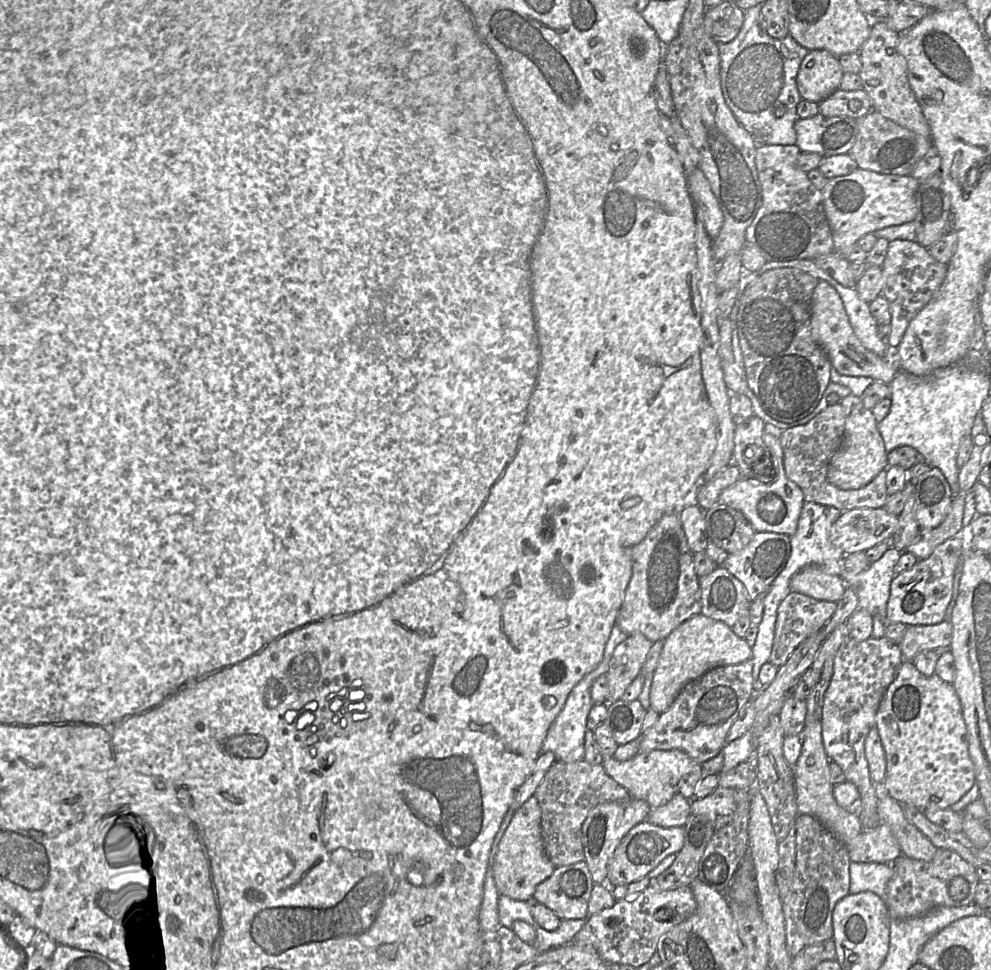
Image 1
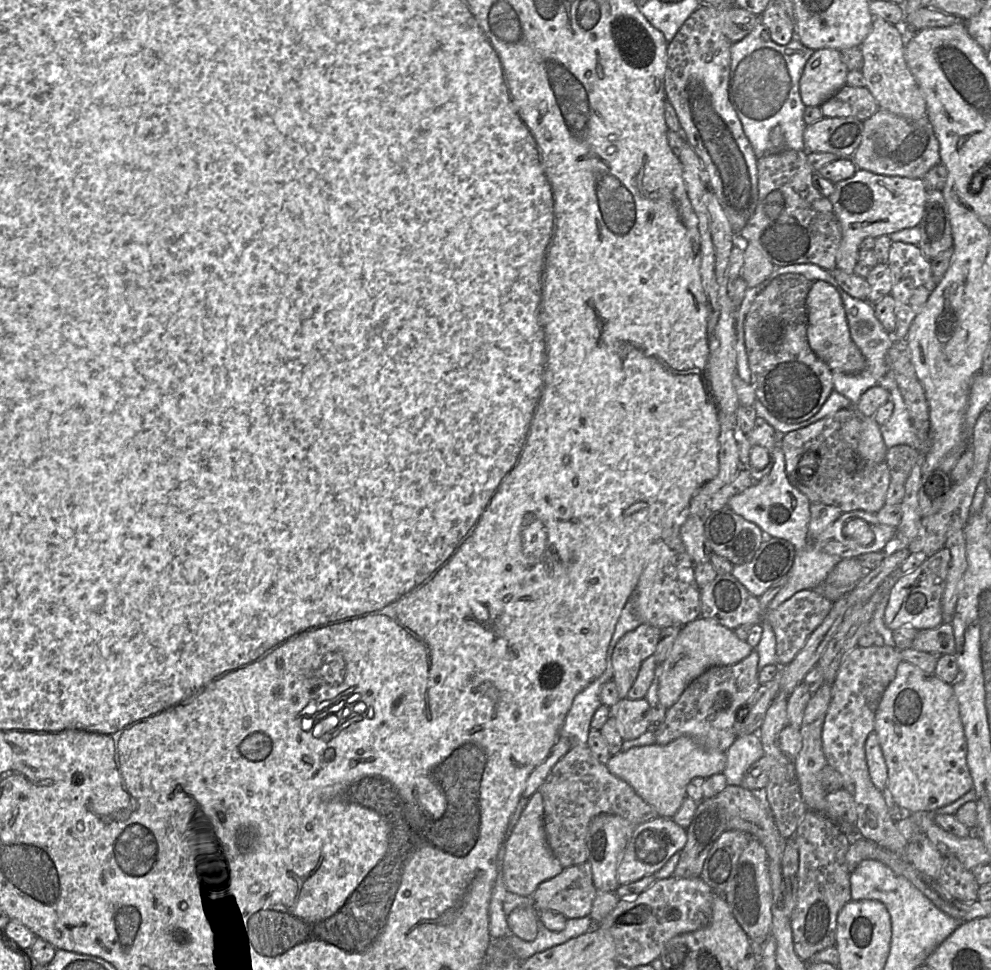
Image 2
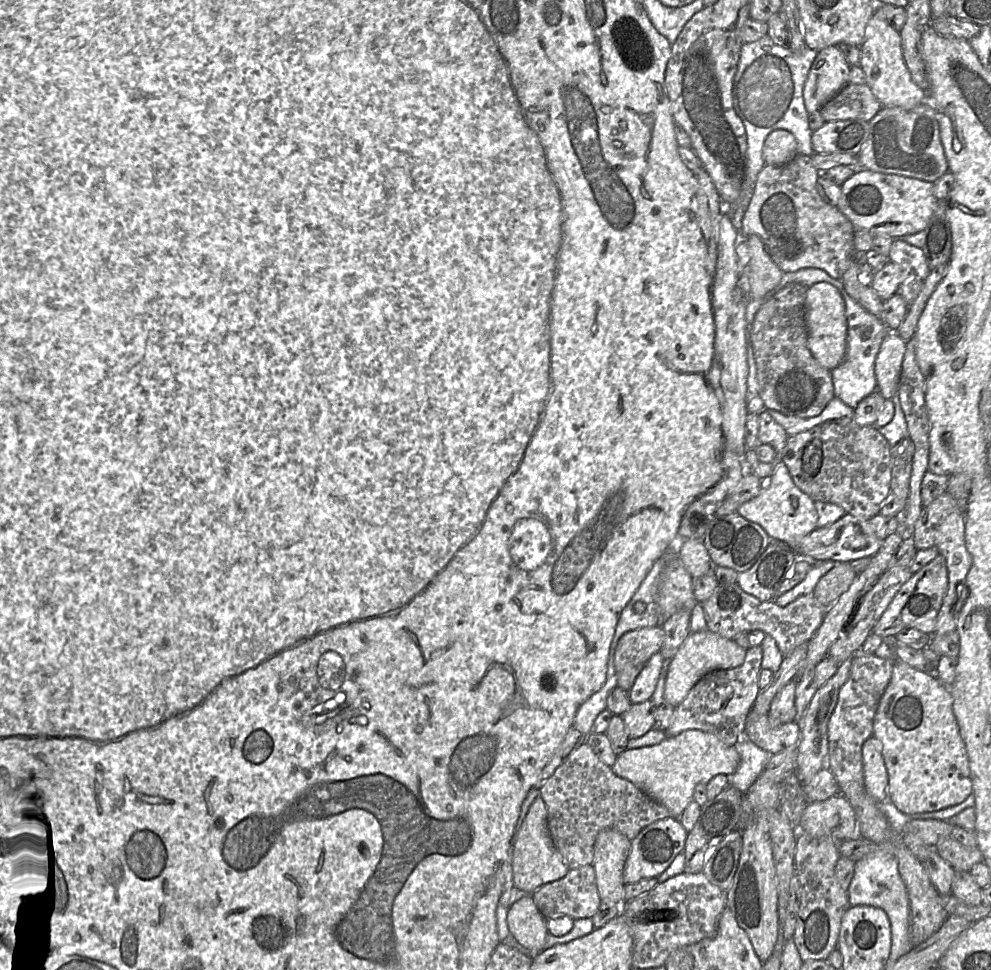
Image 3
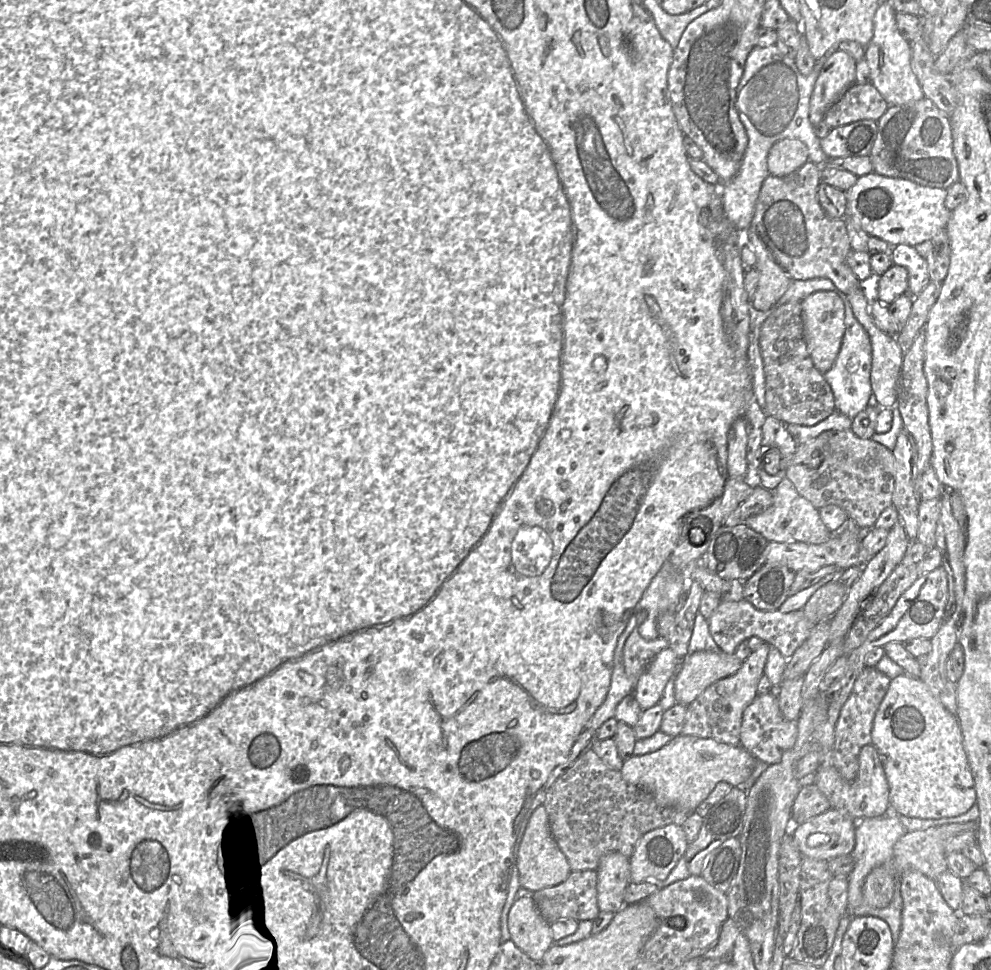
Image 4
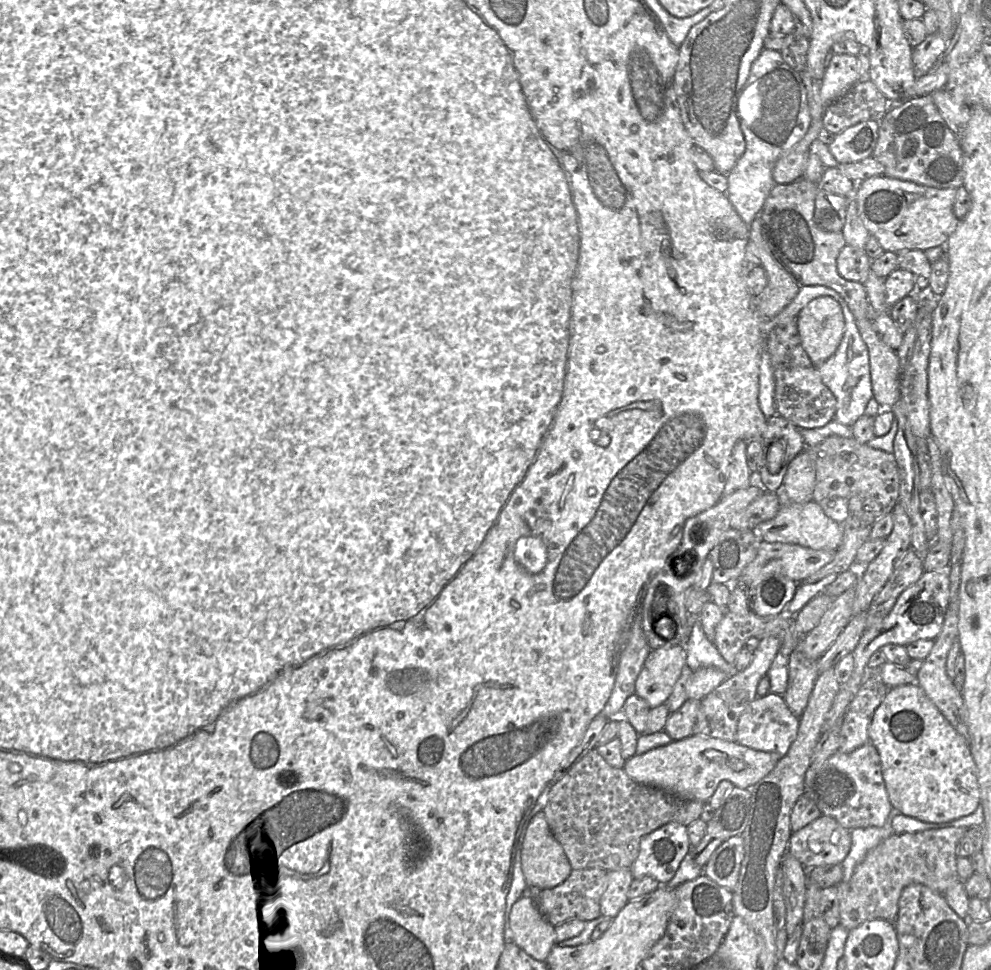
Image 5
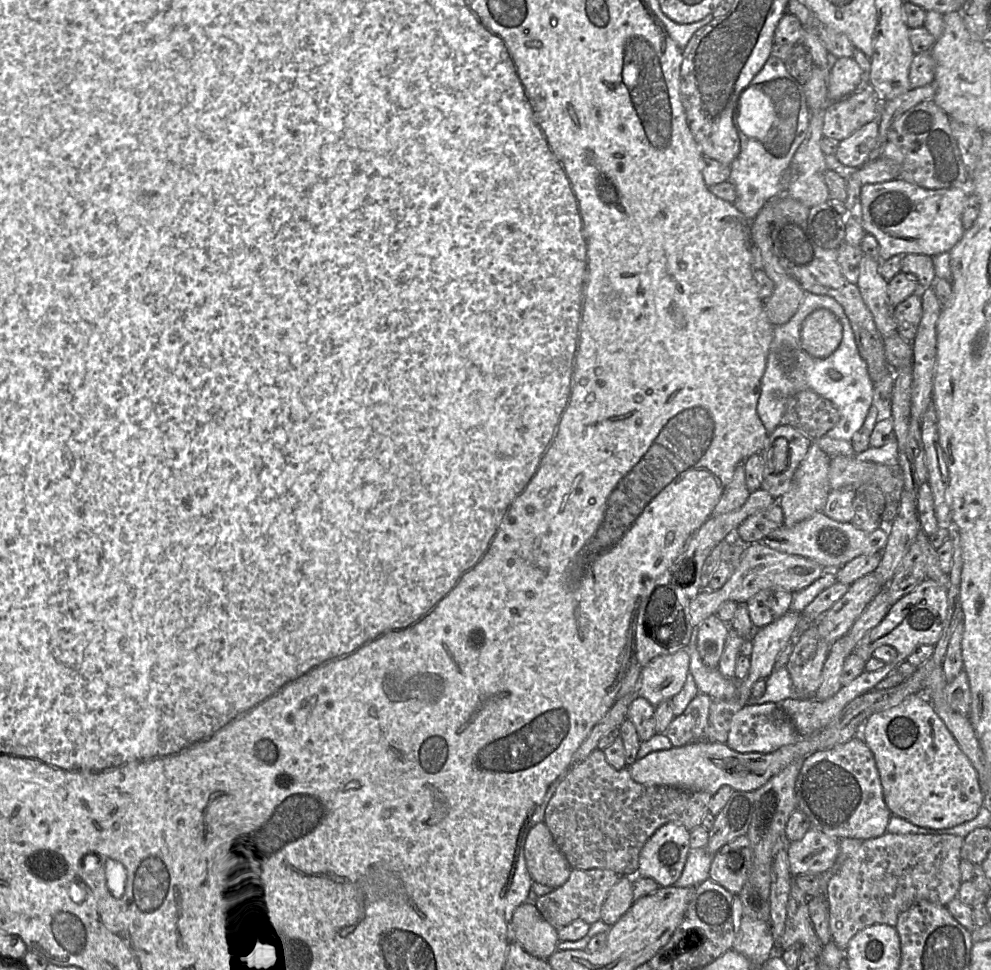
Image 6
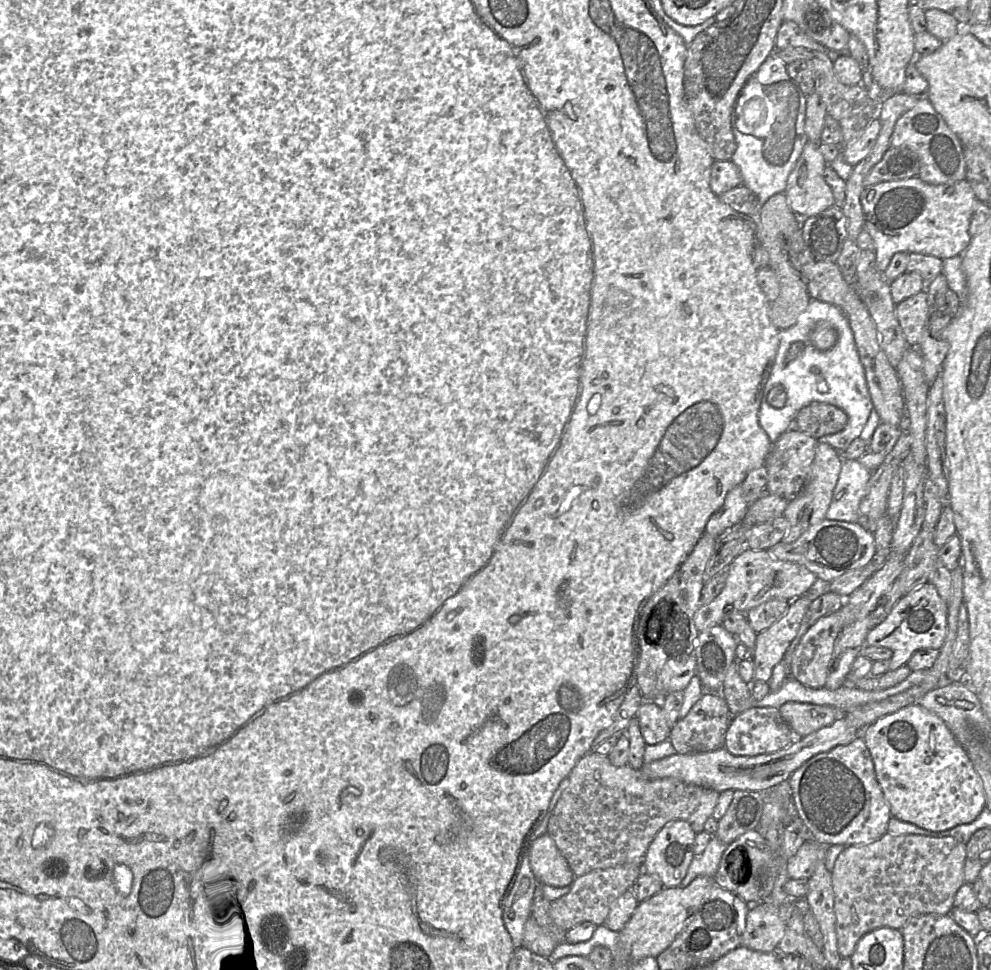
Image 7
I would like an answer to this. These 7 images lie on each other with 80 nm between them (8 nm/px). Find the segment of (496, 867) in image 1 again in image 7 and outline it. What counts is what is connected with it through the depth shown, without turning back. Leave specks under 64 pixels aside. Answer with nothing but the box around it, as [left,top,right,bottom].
[528,833,576,887]

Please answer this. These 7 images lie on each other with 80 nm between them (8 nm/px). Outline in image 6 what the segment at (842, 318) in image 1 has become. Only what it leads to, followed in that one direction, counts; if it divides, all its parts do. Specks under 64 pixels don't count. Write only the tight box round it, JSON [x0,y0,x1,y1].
[801,308,843,358]

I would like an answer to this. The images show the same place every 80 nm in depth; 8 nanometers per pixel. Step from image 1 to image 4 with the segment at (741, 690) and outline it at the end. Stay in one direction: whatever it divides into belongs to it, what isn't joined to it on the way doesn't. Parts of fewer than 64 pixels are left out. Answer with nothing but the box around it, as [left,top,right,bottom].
[681,642,770,746]

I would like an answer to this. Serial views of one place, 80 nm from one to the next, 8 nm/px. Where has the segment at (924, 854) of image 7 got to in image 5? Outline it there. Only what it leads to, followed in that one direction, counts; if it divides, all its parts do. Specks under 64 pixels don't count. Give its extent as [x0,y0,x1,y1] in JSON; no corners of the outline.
[838,827,967,931]

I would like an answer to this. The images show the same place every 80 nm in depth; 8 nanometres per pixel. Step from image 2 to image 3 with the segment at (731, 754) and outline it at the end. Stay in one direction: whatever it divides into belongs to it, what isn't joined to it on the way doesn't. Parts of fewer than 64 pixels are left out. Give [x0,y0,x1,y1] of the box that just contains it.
[727,737,771,793]

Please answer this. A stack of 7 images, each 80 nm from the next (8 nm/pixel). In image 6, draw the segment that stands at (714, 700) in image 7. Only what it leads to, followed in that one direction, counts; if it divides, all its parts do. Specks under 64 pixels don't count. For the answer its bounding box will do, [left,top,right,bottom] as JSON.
[665,693,712,747]

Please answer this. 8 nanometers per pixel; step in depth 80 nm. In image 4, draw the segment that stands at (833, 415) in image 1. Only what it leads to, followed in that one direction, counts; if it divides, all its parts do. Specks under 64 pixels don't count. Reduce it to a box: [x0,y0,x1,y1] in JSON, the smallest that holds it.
[786,429,895,529]

